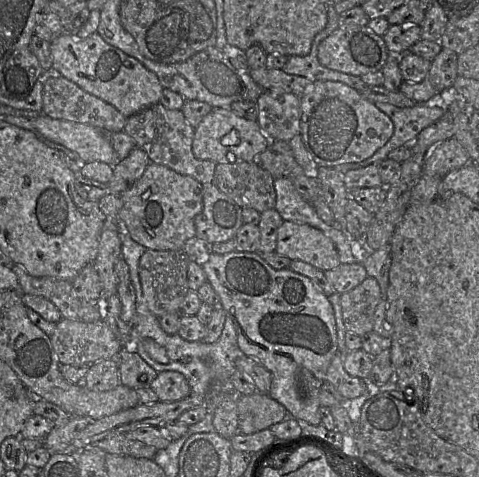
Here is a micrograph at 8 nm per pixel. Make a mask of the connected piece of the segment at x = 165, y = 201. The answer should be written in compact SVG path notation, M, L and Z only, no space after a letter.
M151 162L142 177L119 195L122 208L119 212L120 229L128 232L131 238L147 249L183 249L196 238L195 218L203 209L204 185L191 176L182 175L157 163Z

